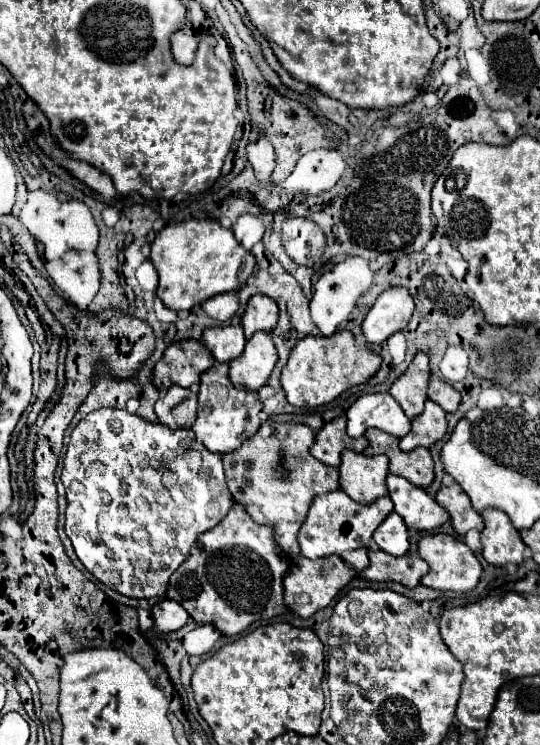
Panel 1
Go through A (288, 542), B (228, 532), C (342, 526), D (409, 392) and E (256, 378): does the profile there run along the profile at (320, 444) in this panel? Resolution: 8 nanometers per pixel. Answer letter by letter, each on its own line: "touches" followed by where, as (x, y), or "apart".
A: touches (316, 458)
B: apart
C: apart
D: apart
E: apart

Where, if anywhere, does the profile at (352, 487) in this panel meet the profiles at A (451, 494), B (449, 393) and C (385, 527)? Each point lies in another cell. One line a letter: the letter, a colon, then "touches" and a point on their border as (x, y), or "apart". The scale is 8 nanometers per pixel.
A: apart
B: apart
C: apart

